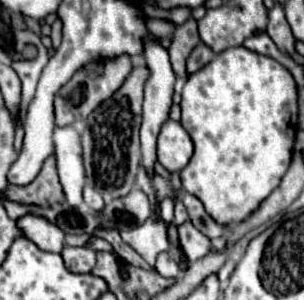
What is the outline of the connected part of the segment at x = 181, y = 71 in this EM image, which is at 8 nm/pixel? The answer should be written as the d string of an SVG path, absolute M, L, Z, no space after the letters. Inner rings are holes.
M190 18L182 26L174 28L172 40L170 40L170 60L172 60L172 68L178 78L186 78L186 74L188 74L186 60L198 42L200 42L198 24L194 18Z

